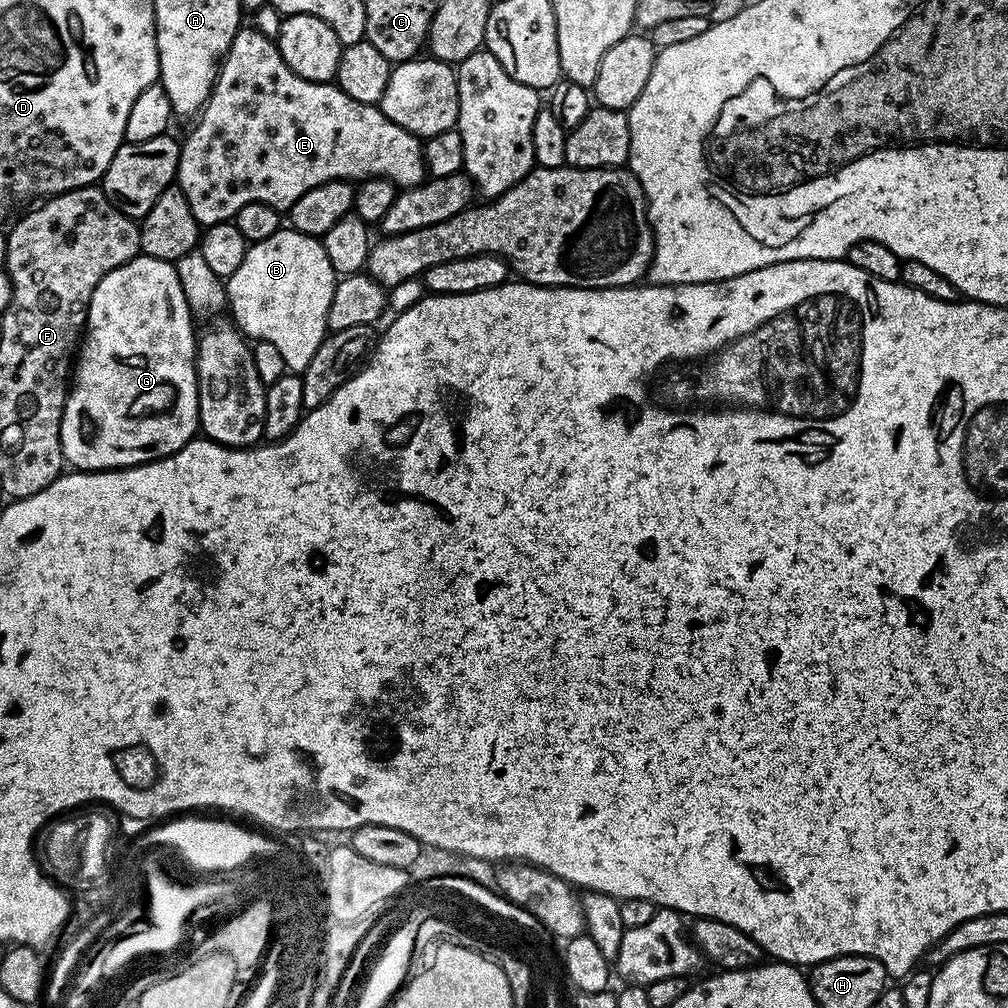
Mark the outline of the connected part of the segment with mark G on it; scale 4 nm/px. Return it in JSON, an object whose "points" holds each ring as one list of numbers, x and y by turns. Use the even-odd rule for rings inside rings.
{"points":[[137,254,130,262,110,270,98,286,88,307,88,322,74,360,74,375,70,380,68,400,64,403,64,413,60,423,60,441,64,459,73,469,81,472,106,472,113,468,133,468,136,464,148,464,151,460,160,460,175,452,181,452,197,435,200,427,200,386,196,382,196,346,198,332,192,329,194,313,182,294,182,282,178,282,175,263,171,260,159,260,153,256]]}

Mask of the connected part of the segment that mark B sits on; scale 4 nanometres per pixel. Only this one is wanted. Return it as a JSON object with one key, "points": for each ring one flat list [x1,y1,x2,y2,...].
{"points":[[284,226,280,231,270,234,270,238,249,243,246,258,242,258,242,266,238,266,238,270,227,277,226,304,229,309,232,307,231,319,245,337,253,341,270,342,270,346,275,346,282,354,285,369,292,374,302,374,306,366,310,366,310,358,318,354,318,346,322,346,325,336,329,335,328,311,337,279,334,266,330,266,330,258,326,258,323,243,317,237]]}

